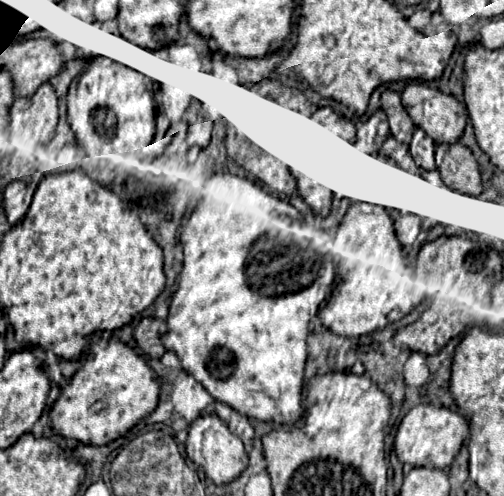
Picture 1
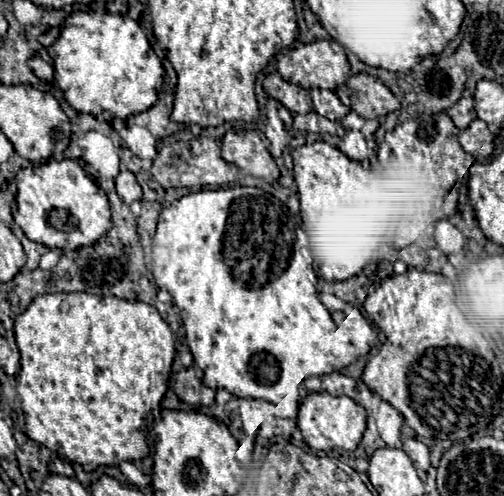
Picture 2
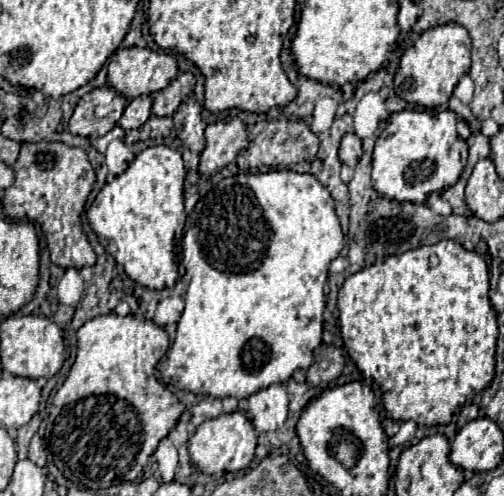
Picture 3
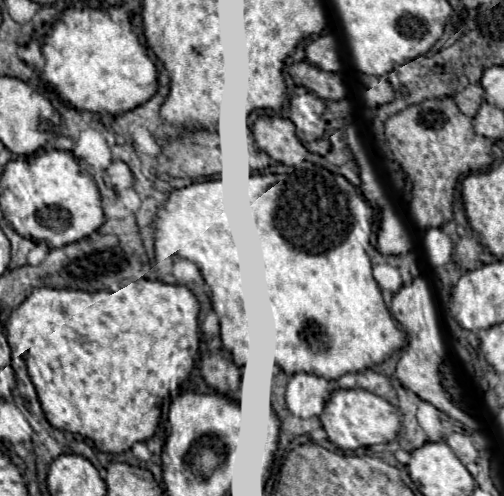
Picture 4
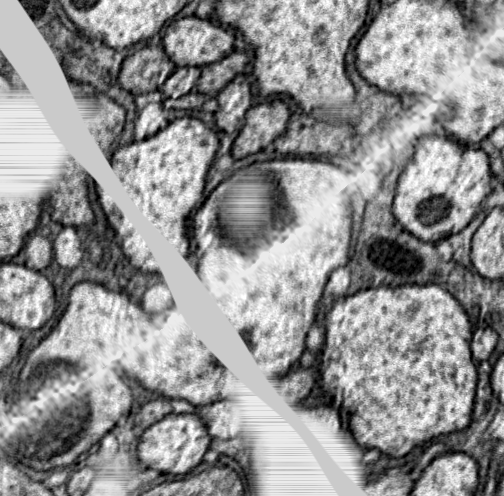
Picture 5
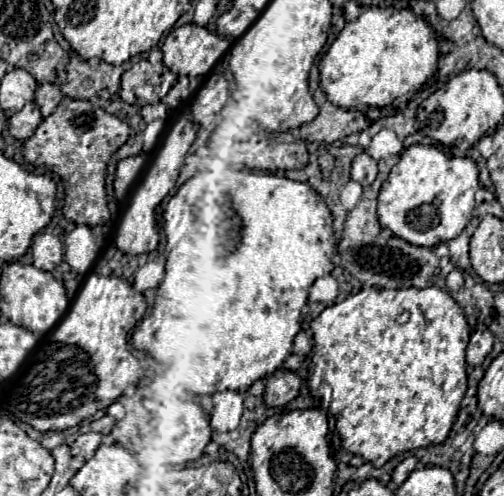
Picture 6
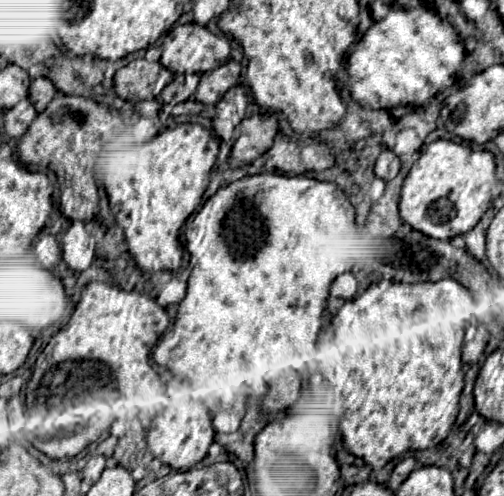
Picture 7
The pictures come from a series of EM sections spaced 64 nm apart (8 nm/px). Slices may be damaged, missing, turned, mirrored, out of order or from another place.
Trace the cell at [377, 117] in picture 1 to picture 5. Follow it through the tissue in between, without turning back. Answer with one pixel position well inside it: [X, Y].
[234, 98]

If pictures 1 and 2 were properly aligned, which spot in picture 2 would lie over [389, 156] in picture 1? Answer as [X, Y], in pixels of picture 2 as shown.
[306, 133]

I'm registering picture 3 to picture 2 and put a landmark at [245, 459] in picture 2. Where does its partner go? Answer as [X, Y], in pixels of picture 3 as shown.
[313, 464]

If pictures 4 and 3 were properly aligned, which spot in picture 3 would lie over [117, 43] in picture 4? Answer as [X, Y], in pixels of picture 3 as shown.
[324, 17]

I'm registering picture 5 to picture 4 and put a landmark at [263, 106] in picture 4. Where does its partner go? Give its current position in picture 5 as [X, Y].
[278, 90]

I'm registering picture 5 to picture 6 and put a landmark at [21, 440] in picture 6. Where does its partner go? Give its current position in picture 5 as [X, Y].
[23, 483]

